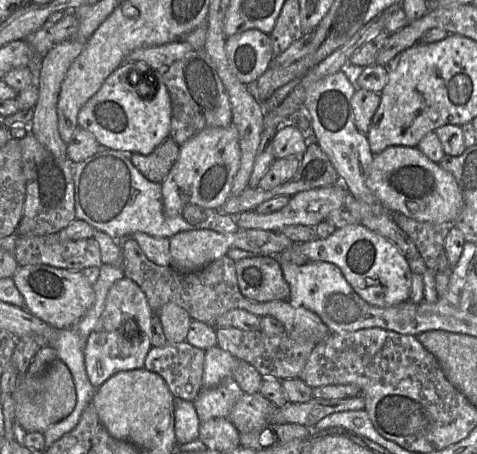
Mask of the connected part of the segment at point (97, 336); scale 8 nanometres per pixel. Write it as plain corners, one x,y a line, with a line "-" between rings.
123,277
111,287
104,311
90,333
84,349
86,372
95,388
121,371
144,367
146,356
152,348
154,316
145,293
133,280

